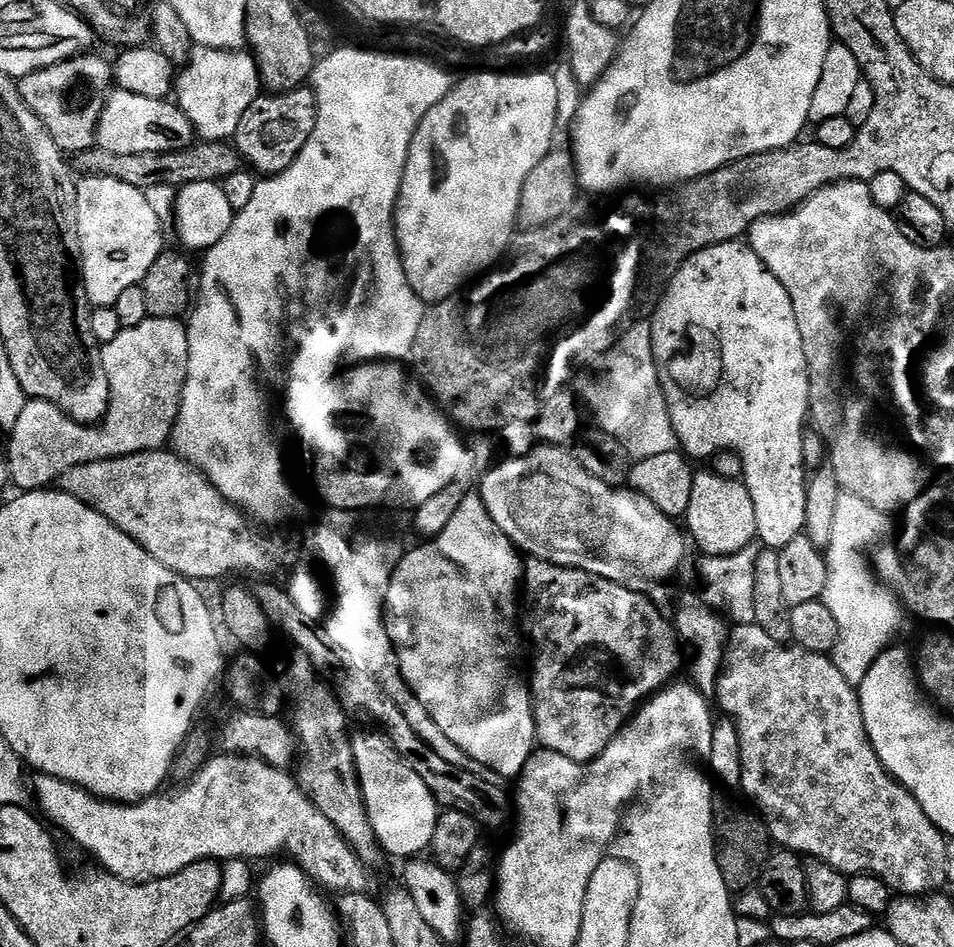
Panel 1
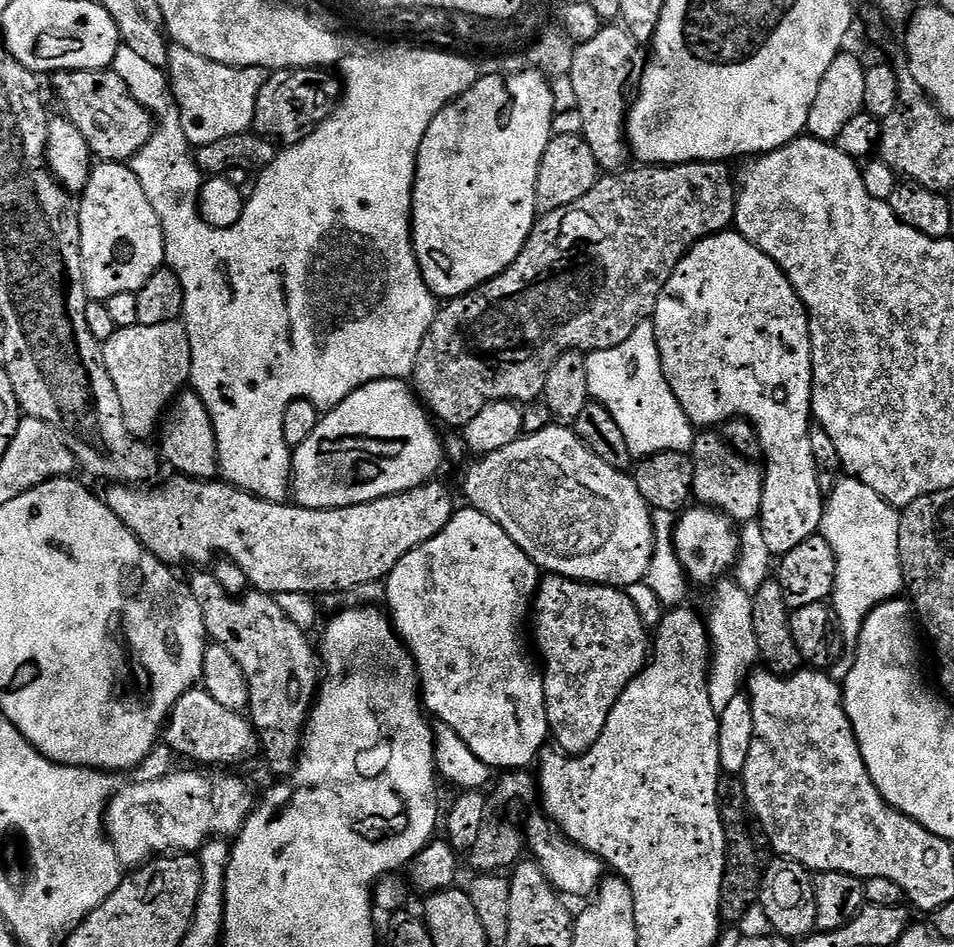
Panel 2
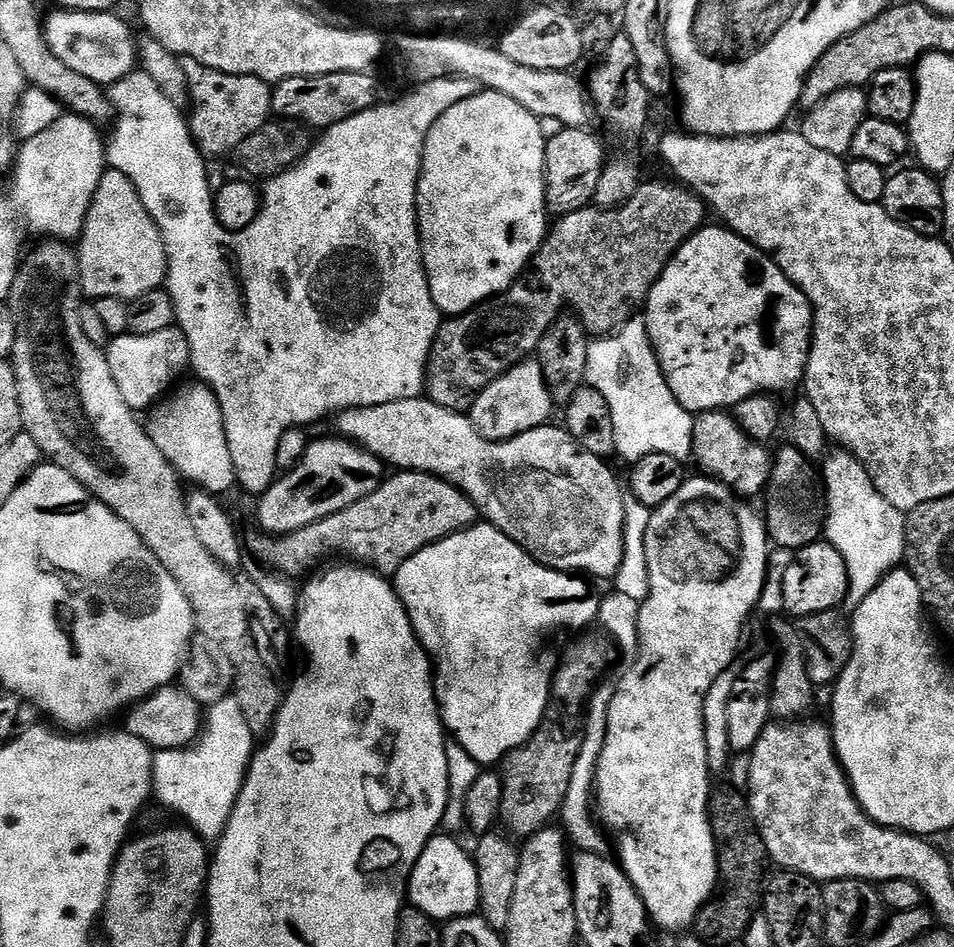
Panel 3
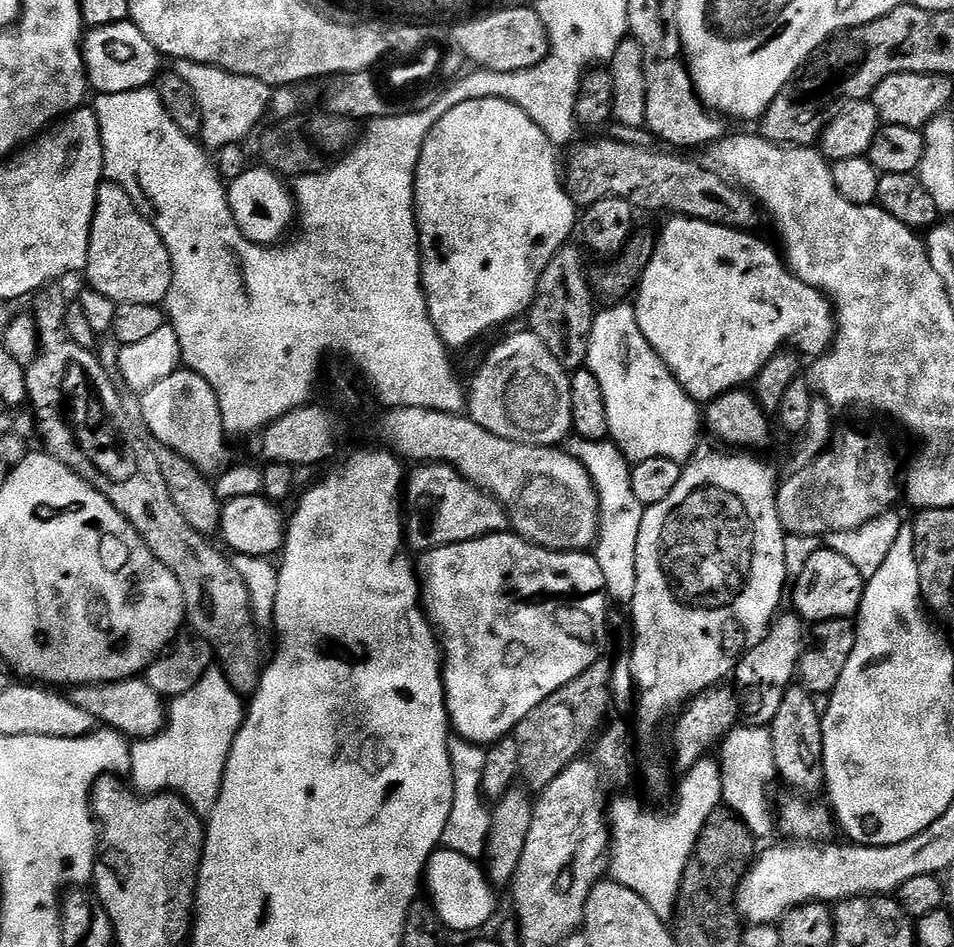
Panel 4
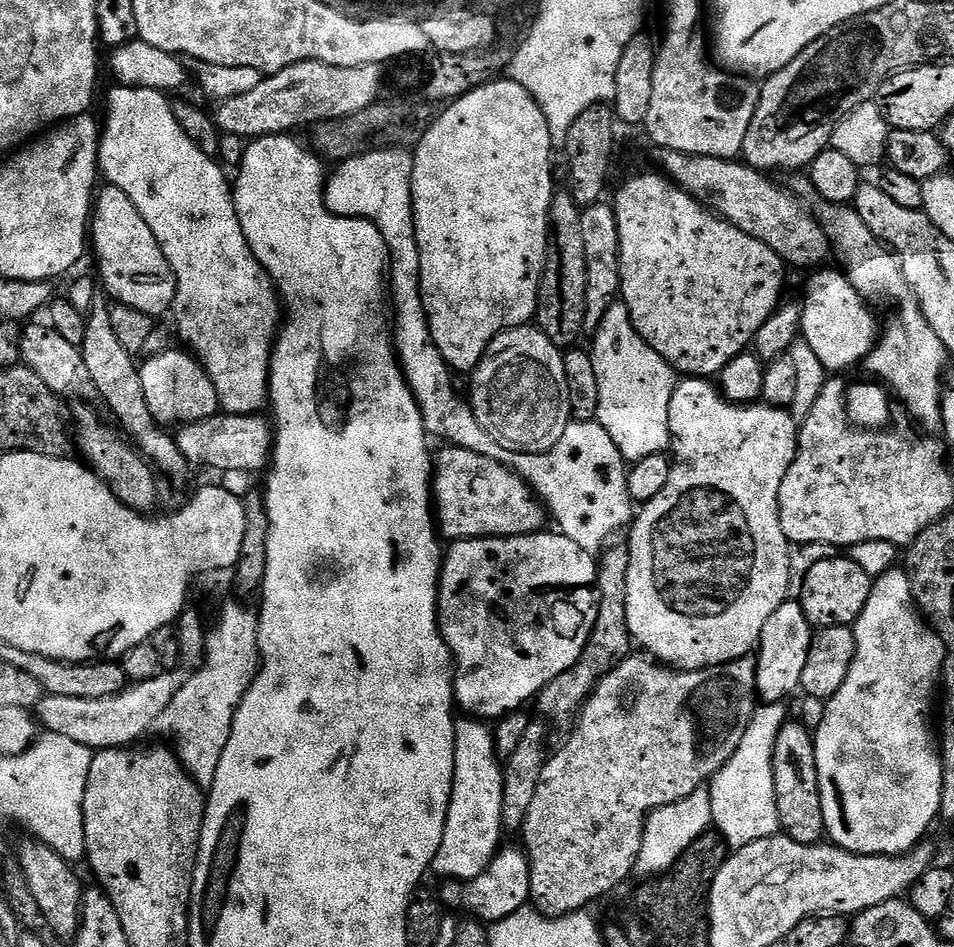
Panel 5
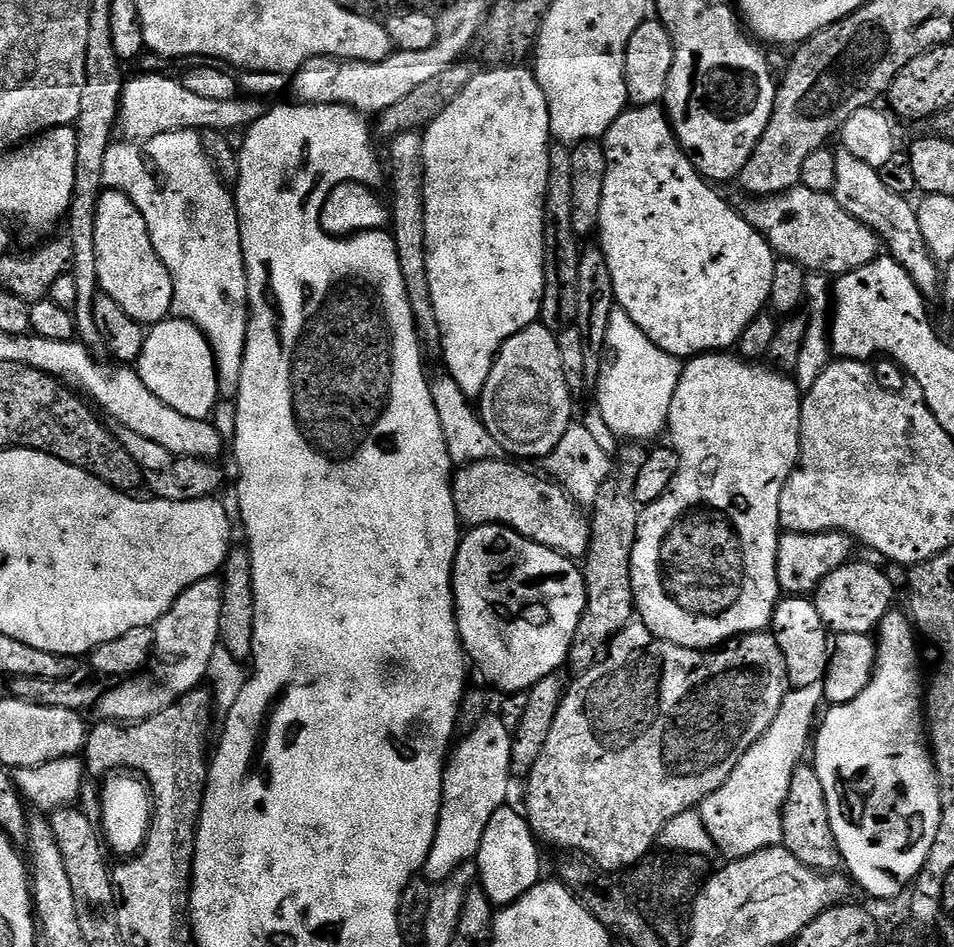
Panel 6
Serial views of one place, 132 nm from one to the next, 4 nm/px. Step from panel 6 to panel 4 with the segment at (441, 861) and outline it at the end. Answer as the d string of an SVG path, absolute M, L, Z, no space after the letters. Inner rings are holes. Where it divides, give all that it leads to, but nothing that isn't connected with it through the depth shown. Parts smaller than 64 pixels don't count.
M463 738L448 741L448 753L452 755L452 773L454 774L454 802L452 818L444 833L443 843L452 852L463 856L480 858L486 852L486 833L490 828L490 808L482 791L482 770L484 769L485 749Z

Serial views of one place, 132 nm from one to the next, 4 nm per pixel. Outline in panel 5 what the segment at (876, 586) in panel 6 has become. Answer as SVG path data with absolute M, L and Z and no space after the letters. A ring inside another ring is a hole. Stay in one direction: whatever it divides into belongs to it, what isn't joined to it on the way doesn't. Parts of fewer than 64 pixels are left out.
M836 555L840 556L832 556L829 560L820 560L809 566L808 573L804 576L804 585L800 588L800 596L798 595L798 603L816 630L855 625L870 598L873 577L868 576L866 570L862 570L862 566L858 566L858 562L847 555Z

